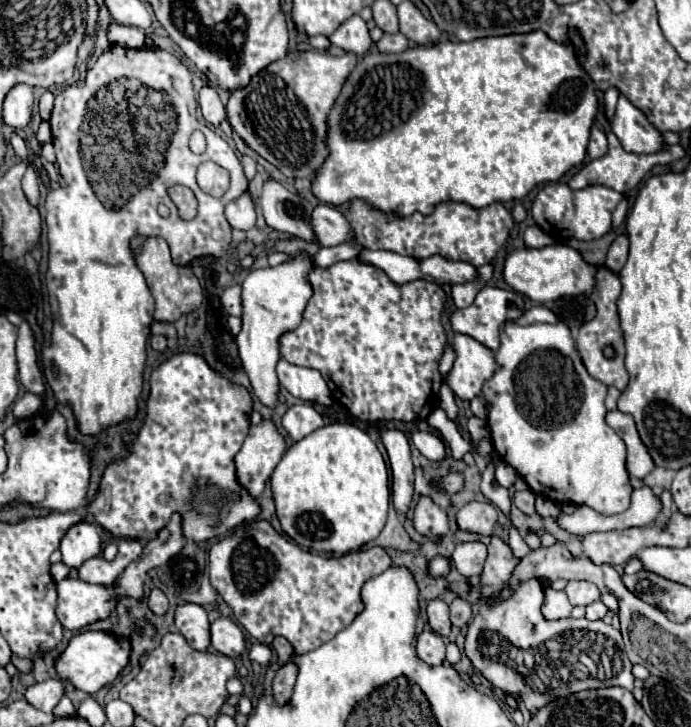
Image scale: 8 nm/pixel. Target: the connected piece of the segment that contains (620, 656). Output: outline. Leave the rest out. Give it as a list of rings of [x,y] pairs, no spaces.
[[[493,535],[481,577],[481,609],[469,623],[465,637],[465,653],[473,667],[495,687],[519,695],[531,709],[585,689],[619,685],[633,691],[631,661],[623,651],[621,633],[603,621],[589,621],[585,617],[547,621],[541,615],[543,589],[539,581],[523,583],[505,601],[497,601],[495,605],[487,603],[507,583],[517,563],[519,559],[513,557],[509,545]]]

